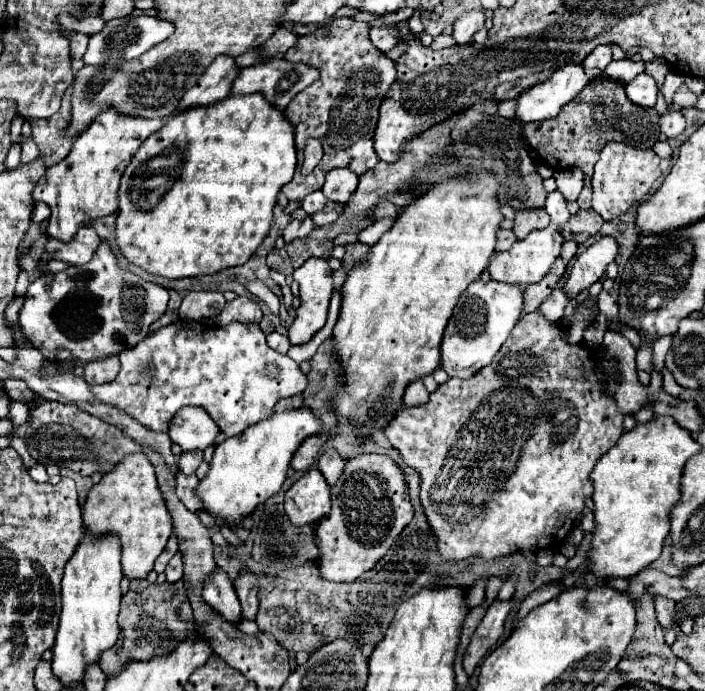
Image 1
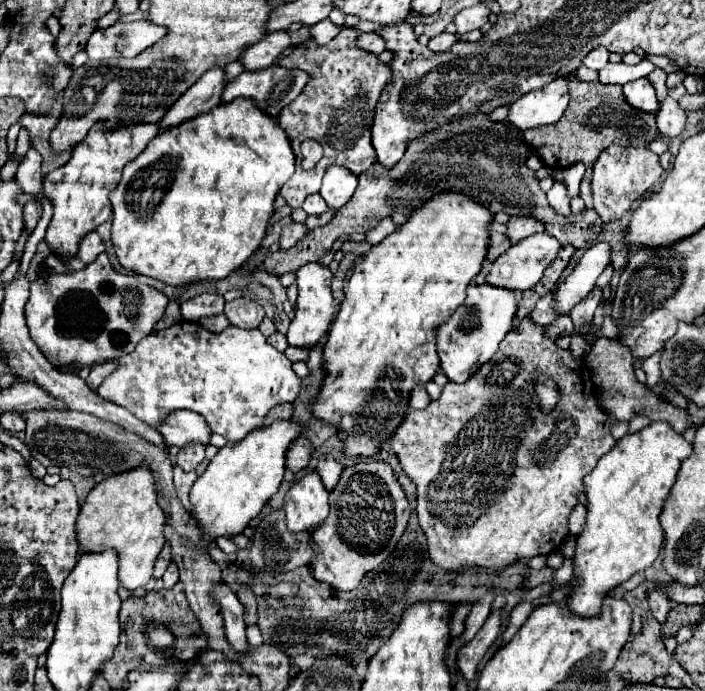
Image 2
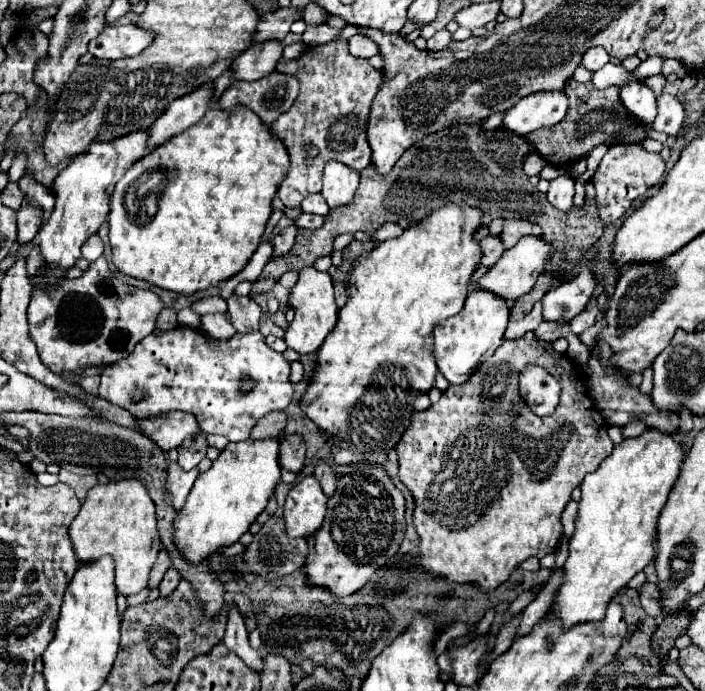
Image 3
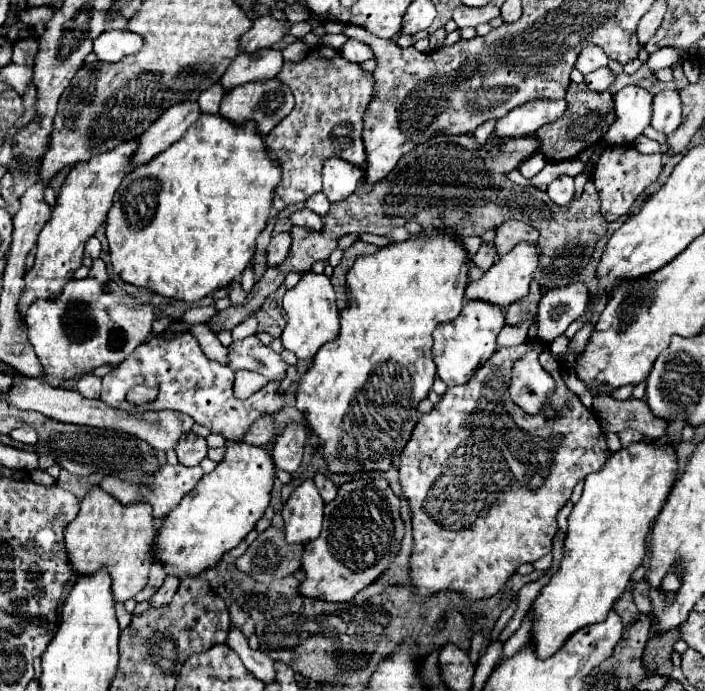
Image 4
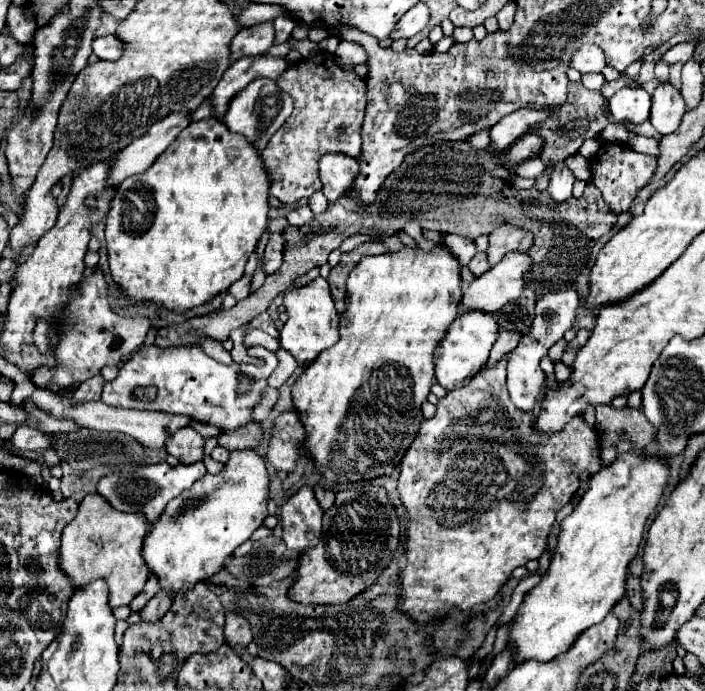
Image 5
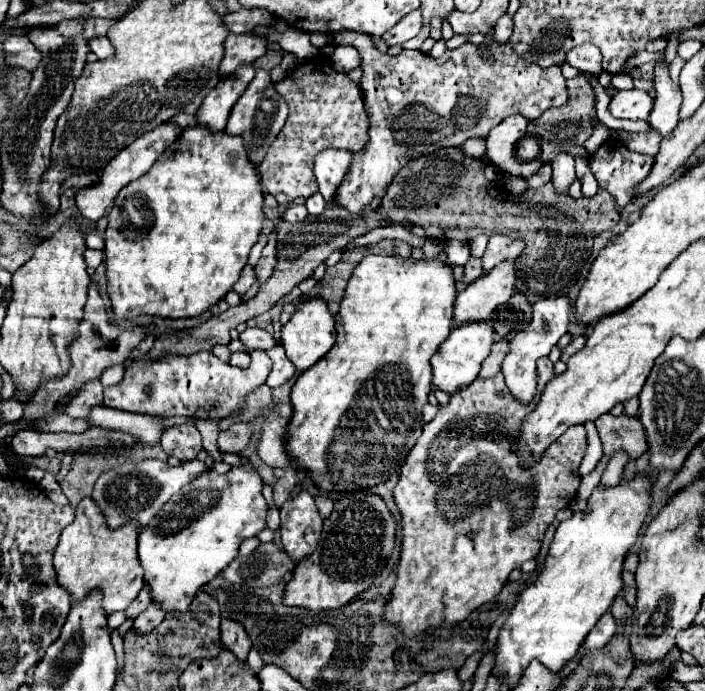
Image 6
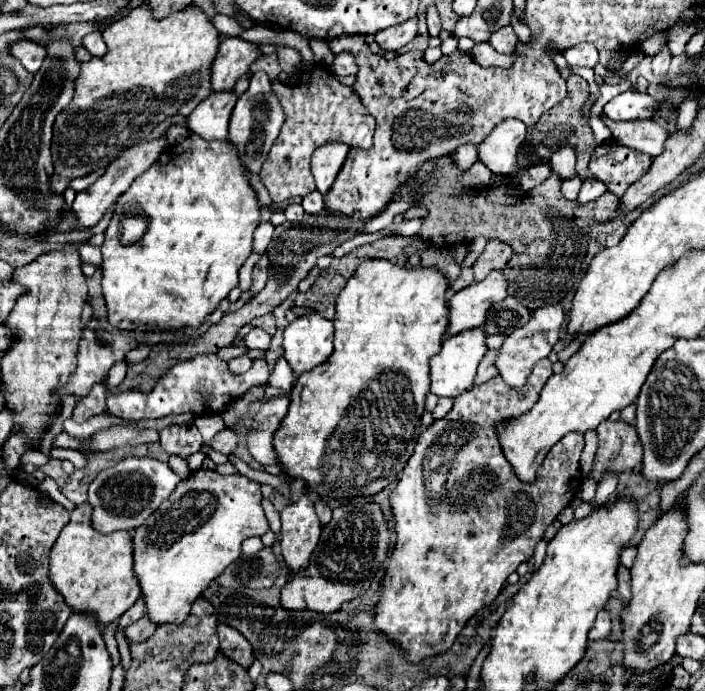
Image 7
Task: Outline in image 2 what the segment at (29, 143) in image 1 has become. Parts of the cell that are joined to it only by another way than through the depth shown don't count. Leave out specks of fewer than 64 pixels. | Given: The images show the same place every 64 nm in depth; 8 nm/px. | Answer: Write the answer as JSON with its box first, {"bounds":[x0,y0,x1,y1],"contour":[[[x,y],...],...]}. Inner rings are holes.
{"bounds":[16,146,42,196],"contour":[[[30,146],[30,150],[26,152],[26,156],[20,162],[20,168],[16,172],[16,180],[20,182],[20,186],[26,194],[34,192],[38,196],[38,190],[42,188],[40,162],[42,162],[42,156],[38,154],[38,150],[34,150],[34,146]]]}

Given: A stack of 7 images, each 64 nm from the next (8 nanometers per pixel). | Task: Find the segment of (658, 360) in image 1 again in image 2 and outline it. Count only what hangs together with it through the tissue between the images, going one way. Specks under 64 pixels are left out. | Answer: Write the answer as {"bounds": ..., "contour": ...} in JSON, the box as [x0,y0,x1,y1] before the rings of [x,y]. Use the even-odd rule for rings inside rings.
{"bounds":[642,350,662,390],"contour":[[[658,350],[650,358],[646,358],[644,364],[642,364],[642,370],[648,376],[646,386],[652,388],[652,390],[658,390],[658,386],[660,386],[660,356],[662,356],[662,350]]]}

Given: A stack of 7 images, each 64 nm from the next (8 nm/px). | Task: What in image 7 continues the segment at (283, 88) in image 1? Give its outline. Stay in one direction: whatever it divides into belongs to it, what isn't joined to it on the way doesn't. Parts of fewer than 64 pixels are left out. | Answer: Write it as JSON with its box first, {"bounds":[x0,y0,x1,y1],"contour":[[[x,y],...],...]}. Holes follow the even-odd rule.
{"bounds":[228,72,286,174],"contour":[[[266,72],[252,74],[248,90],[238,98],[236,108],[232,110],[230,128],[228,128],[228,140],[238,146],[238,154],[242,158],[244,166],[248,168],[248,172],[252,172],[252,174],[260,172],[260,168],[270,152],[270,146],[278,138],[278,132],[284,124],[284,118],[286,118],[284,110],[280,108],[280,102],[276,98],[276,94],[272,92],[268,74]]]}

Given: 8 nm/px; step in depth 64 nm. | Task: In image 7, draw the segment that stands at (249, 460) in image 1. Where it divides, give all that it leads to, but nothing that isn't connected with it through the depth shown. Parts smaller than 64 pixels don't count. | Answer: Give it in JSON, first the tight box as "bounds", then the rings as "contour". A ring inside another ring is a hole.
{"bounds":[134,470,268,624],"contour":[[[198,470],[198,472],[192,472],[186,480],[182,480],[176,488],[176,492],[172,492],[172,496],[168,496],[168,500],[162,502],[162,506],[140,526],[134,530],[134,570],[136,570],[136,576],[140,580],[140,590],[142,590],[142,596],[146,600],[146,614],[150,616],[152,622],[156,624],[164,624],[164,622],[176,622],[176,624],[182,624],[186,620],[186,616],[190,614],[190,608],[192,608],[192,602],[204,592],[204,588],[214,580],[218,578],[226,566],[230,566],[238,556],[240,556],[240,544],[242,540],[250,538],[250,536],[262,536],[264,532],[268,532],[268,520],[264,516],[264,510],[262,510],[262,494],[260,494],[260,484],[242,476],[242,474],[230,474],[230,476],[222,476],[214,470]]]}

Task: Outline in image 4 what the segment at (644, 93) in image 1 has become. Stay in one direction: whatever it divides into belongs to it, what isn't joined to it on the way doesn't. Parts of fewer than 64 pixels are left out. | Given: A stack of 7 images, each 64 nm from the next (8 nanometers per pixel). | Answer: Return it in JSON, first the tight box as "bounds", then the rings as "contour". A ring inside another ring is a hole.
{"bounds":[604,86,652,145],"contour":[[[624,86],[614,96],[616,122],[604,135],[604,141],[611,145],[631,144],[652,120],[652,94],[640,86]]]}

